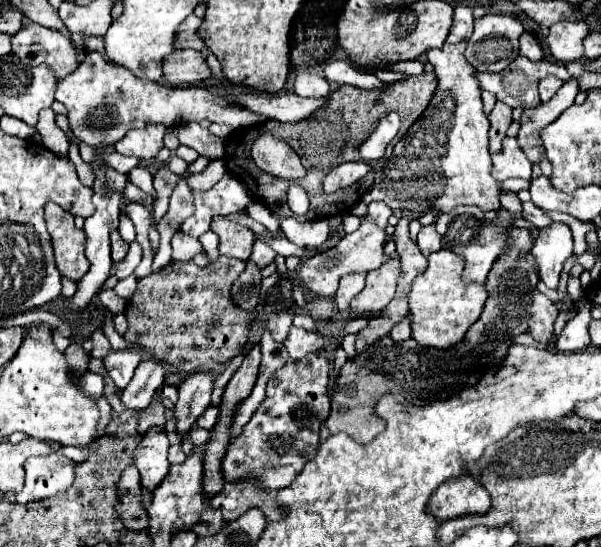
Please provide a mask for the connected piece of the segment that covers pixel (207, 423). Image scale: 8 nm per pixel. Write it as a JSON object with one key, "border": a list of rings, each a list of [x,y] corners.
{"border":[[[210,406],[199,418],[199,420],[197,420],[197,425],[206,430],[211,430],[217,421],[219,412],[219,407]]]}

